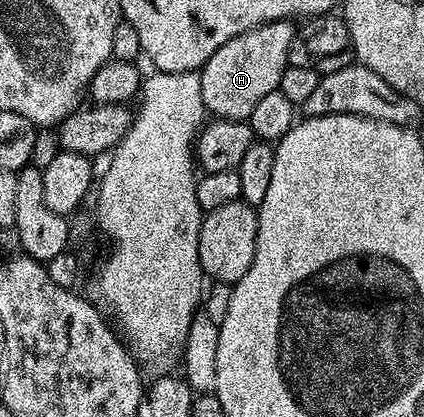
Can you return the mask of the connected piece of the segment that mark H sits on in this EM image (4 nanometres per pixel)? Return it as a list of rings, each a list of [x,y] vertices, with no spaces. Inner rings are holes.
[[[279,19],[258,25],[238,37],[230,37],[230,41],[226,41],[226,45],[222,45],[199,70],[205,112],[217,119],[247,121],[258,100],[278,90],[282,73],[289,67],[288,50],[297,30],[295,22]]]

